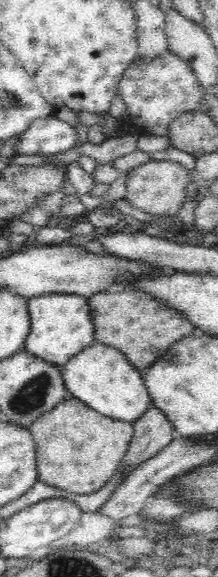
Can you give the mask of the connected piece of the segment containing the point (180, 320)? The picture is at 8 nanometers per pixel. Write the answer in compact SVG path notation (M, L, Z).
M100 291L87 297L96 341L117 348L137 369L148 368L178 340L191 336L194 325L181 313L145 292Z

